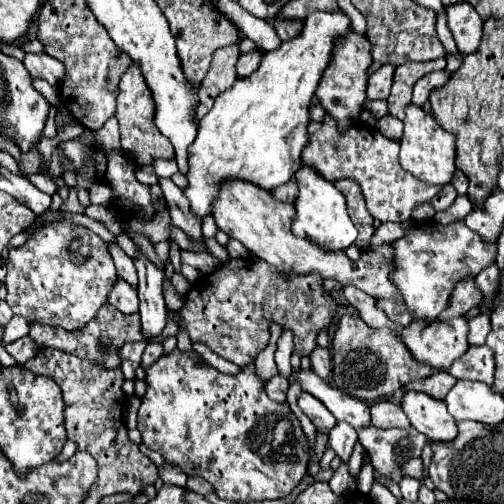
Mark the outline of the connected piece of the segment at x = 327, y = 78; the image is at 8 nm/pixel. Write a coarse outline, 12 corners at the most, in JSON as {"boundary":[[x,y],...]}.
{"boundary":[[338,38],[316,98],[340,130],[366,100],[372,44]]}

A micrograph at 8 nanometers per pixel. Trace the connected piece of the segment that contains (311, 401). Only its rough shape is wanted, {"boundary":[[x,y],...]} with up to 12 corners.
{"boundary":[[302,392],[298,406],[318,432],[336,426],[332,412],[316,396]]}

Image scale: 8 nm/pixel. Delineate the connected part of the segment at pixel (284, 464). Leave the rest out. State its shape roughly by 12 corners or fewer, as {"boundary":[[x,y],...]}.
{"boundary":[[254,364],[146,370],[150,450],[230,502],[288,496],[308,440]]}

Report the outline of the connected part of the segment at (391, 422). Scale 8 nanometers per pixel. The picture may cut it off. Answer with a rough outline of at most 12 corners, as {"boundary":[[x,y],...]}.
{"boundary":[[376,402],[370,414],[376,428],[410,428],[392,402]]}

